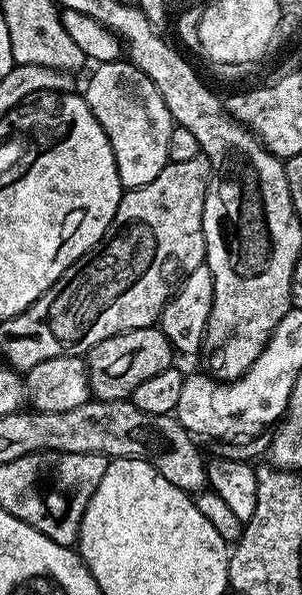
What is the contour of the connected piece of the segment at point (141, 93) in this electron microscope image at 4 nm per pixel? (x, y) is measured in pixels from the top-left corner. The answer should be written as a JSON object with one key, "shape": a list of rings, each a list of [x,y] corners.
{"shape":[[[128,59],[103,61],[95,69],[98,70],[91,75],[84,90],[88,107],[108,135],[123,190],[144,187],[144,183],[152,183],[170,161],[168,139],[172,139],[176,122],[156,83]]]}

